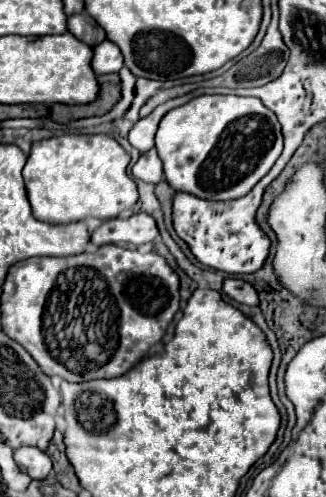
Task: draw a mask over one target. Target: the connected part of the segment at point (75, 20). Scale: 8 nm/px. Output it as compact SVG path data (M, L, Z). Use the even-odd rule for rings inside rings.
M81 12L81 14L75 14L75 16L67 16L67 28L69 28L69 32L77 38L77 40L81 40L81 42L85 42L87 46L97 46L97 44L101 44L101 40L105 40L105 32L97 26L97 22L91 18L91 16L87 16L85 12Z

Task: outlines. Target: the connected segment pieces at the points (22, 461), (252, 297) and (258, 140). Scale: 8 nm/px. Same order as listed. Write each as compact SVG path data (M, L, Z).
M21 446L21 448L17 448L13 452L13 458L15 458L17 466L21 470L25 470L33 480L45 478L51 472L51 468L53 468L51 458L43 450L39 450L39 448Z
M227 278L223 282L223 292L239 304L247 304L247 306L257 306L259 304L257 292L251 288L251 284L243 282L239 278Z
M217 94L217 96L197 96L183 106L169 110L159 122L155 148L143 152L141 158L135 162L131 170L135 178L157 184L165 172L165 180L177 192L189 192L205 200L233 200L237 196L245 196L245 192L249 192L271 170L271 166L275 164L275 160L283 150L283 136L277 116L269 108L265 108L261 100Z

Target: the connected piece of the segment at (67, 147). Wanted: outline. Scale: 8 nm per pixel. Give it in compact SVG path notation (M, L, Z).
M63 134L63 136L33 142L27 164L23 168L27 198L29 198L33 216L43 222L67 224L67 222L83 220L87 216L109 220L109 218L117 218L123 210L131 210L139 200L139 194L137 194L135 180L127 176L129 160L131 160L129 154L107 134Z

